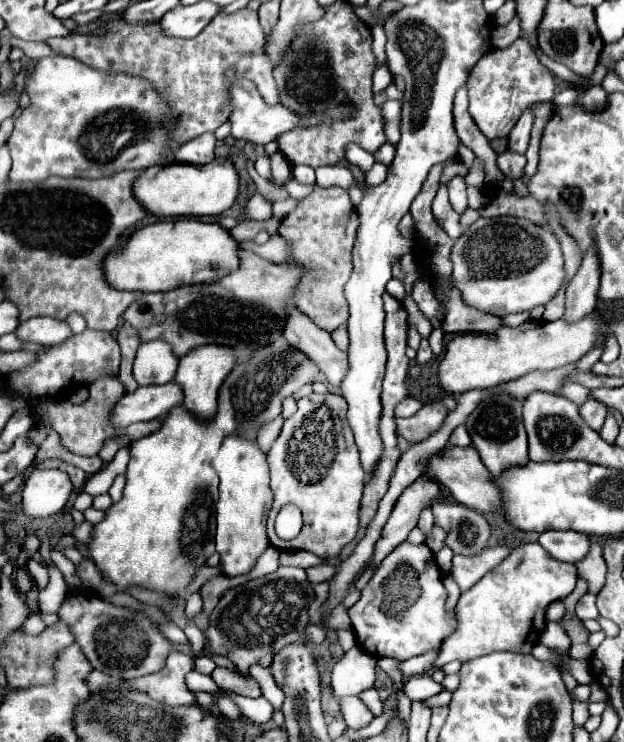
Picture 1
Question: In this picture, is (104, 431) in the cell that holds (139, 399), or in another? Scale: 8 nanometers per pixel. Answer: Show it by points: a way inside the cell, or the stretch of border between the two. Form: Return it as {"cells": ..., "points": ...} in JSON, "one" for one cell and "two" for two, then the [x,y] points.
{"cells":"two","points":[[126,392],[126,395],[115,405],[115,408],[112,408],[110,418],[112,426],[125,428],[133,423],[165,417]]}

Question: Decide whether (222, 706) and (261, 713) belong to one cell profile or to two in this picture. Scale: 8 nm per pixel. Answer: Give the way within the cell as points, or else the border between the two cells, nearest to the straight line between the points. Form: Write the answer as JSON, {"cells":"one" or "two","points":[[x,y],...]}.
{"cells":"two","points":[[223,695],[230,697],[236,703],[236,706],[242,713],[243,718]]}

